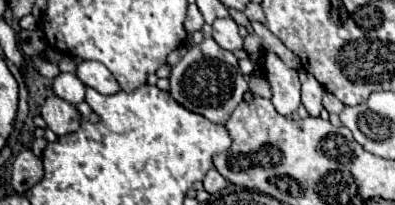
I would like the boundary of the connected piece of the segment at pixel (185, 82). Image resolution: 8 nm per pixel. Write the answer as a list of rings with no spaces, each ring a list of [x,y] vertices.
[[[207,36],[201,44],[187,50],[187,54],[177,62],[171,70],[171,96],[187,106],[191,112],[199,112],[213,122],[227,122],[231,112],[243,102],[243,94],[247,92],[247,80],[239,68],[237,56],[225,48],[221,48],[211,36]]]

